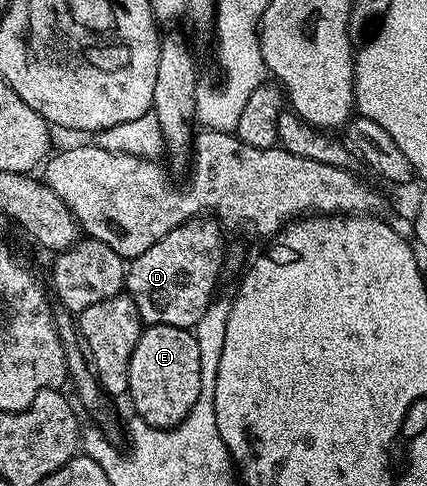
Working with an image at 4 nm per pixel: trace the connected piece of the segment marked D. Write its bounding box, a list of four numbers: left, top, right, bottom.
[125,217,224,329]

